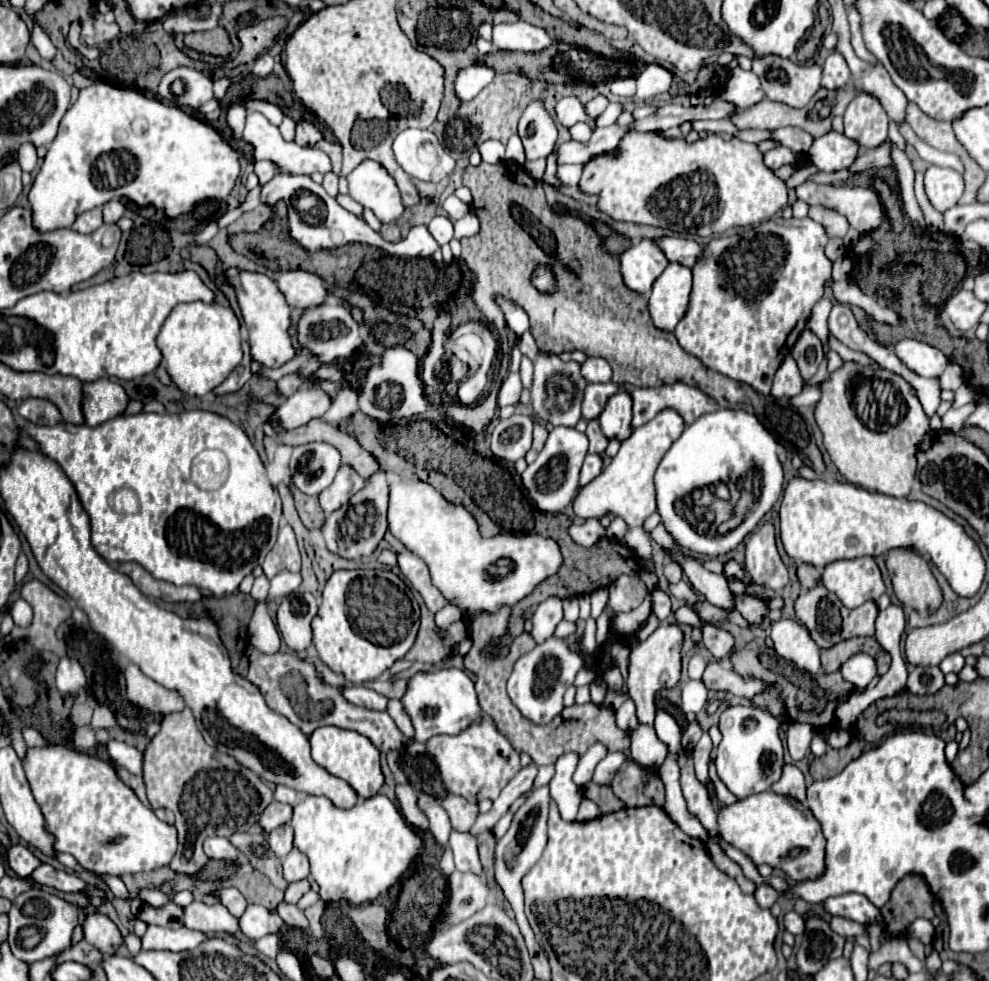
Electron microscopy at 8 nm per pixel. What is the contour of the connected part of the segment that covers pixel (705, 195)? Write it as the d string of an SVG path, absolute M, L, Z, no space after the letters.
M630 129L624 133L624 137L620 139L618 143L618 155L610 155L610 153L602 153L602 155L596 155L592 157L588 163L584 163L584 171L582 171L582 177L580 177L580 183L578 183L578 189L586 195L596 195L598 197L598 203L596 207L606 213L608 217L612 217L614 221L632 221L632 223L644 223L644 225L654 225L654 227L668 227L670 231L676 231L676 233L686 233L686 227L690 233L696 233L700 237L712 237L716 233L724 233L726 229L730 227L744 227L744 225L754 225L754 223L760 223L760 221L766 221L770 219L774 213L778 213L786 203L788 203L788 189L786 189L786 183L782 179L778 179L766 165L764 165L764 155L758 151L758 147L754 143L746 143L746 141L740 141L736 137L724 141L722 137L718 135L708 135L704 139L698 139L694 143L686 143L684 139L666 139L664 135L656 133L656 131L636 131L636 129Z

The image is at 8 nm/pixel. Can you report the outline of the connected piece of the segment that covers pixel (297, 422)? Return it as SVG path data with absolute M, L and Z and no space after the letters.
M304 387L278 407L274 419L284 425L284 429L296 429L314 417L322 417L330 405L332 397L322 387Z

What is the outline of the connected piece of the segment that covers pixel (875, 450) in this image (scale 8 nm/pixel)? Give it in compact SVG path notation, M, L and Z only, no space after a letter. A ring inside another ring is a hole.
M844 361L840 369L832 371L820 383L820 401L816 403L814 417L824 435L824 447L832 457L838 471L854 485L864 487L868 491L878 491L892 497L906 497L910 493L914 473L916 473L916 451L922 437L930 431L930 417L924 413L917 397L910 393L910 385L900 375L887 369L874 372L870 367L862 367L854 361ZM860 378L878 378L891 382L902 395L907 411L906 415L886 431L872 431L868 429L854 411L852 405L852 391L850 381Z

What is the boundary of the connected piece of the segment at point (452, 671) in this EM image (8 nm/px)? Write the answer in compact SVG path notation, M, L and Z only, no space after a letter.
M456 667L414 673L408 679L406 693L400 697L400 701L406 715L412 721L418 741L426 741L428 737L438 733L446 733L446 735L460 733L460 729L466 729L472 721L478 721L482 717L482 709L476 701L474 683L470 681L464 669L456 669Z

